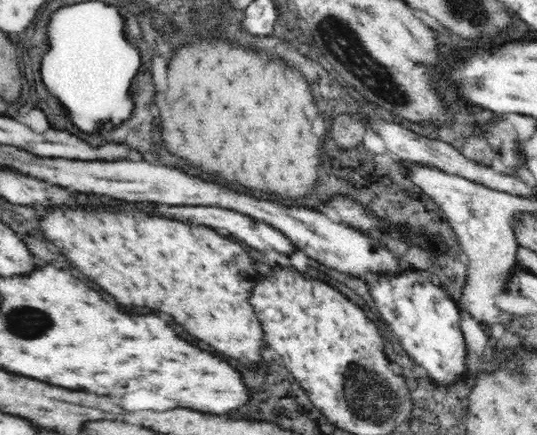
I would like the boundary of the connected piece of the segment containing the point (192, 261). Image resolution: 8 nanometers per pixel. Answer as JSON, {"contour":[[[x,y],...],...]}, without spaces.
{"contour":[[[74,207],[74,209],[50,209],[41,218],[42,231],[46,235],[46,239],[52,239],[56,245],[62,245],[64,241],[64,255],[86,275],[90,277],[100,289],[104,289],[106,293],[110,293],[120,305],[126,305],[126,307],[148,307],[148,309],[156,309],[156,311],[162,311],[162,313],[168,313],[174,317],[174,321],[178,325],[182,325],[184,331],[188,331],[194,339],[198,341],[204,341],[208,345],[212,345],[216,351],[224,353],[226,357],[232,357],[236,361],[240,361],[242,365],[248,365],[248,367],[260,367],[262,365],[262,349],[264,349],[264,331],[260,327],[260,321],[252,309],[252,305],[248,303],[248,297],[252,293],[252,283],[256,283],[258,279],[258,271],[254,269],[254,261],[252,261],[252,273],[248,275],[250,271],[250,255],[246,249],[242,249],[238,243],[232,243],[228,241],[226,237],[220,237],[216,231],[208,229],[208,227],[202,227],[202,225],[188,225],[188,223],[182,223],[182,221],[174,221],[174,219],[166,219],[166,217],[158,217],[158,215],[150,215],[150,213],[144,213],[144,211],[130,211],[130,209],[112,209],[112,207],[106,207],[106,209],[82,209],[82,207]]]}

